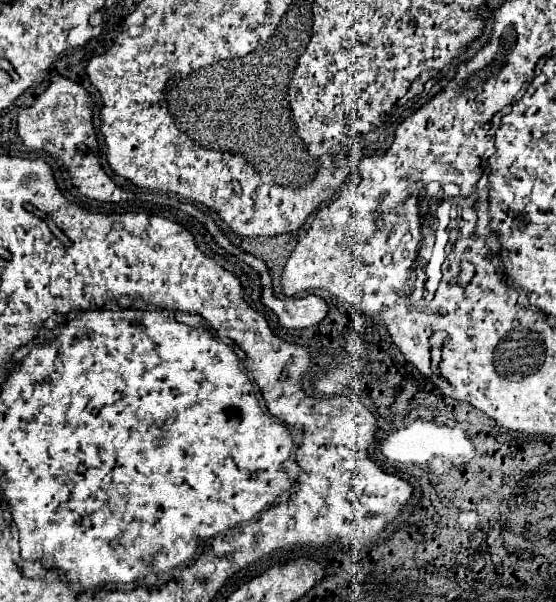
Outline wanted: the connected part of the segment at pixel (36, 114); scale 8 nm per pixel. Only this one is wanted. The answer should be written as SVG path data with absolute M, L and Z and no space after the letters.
M55 74L51 78L51 85L47 87L47 91L43 91L29 109L19 113L17 133L27 147L57 155L69 169L73 185L85 197L91 197L95 201L107 201L107 203L119 199L123 201L133 199L131 191L121 189L113 181L107 181L107 173L101 167L101 147L93 125L93 109L95 109L95 101L81 83Z

